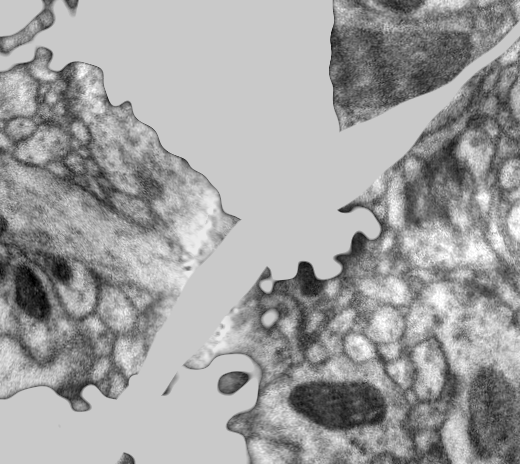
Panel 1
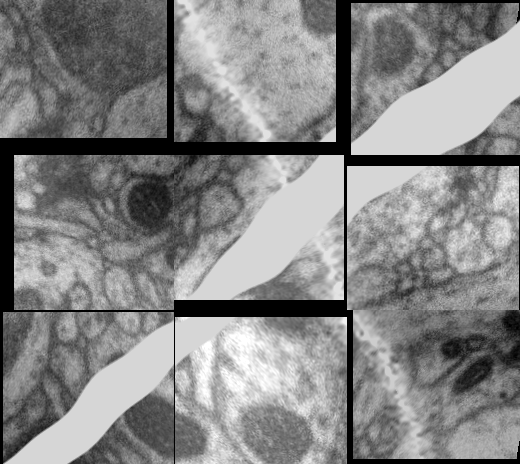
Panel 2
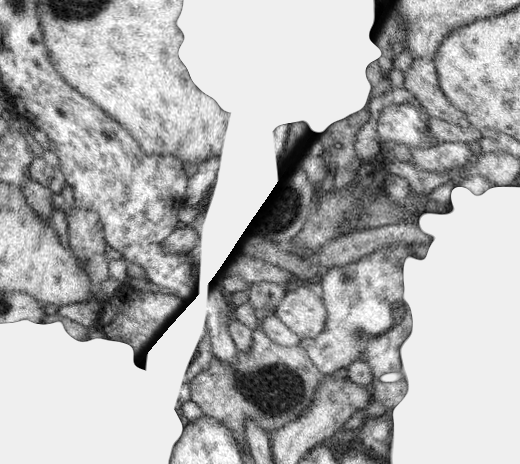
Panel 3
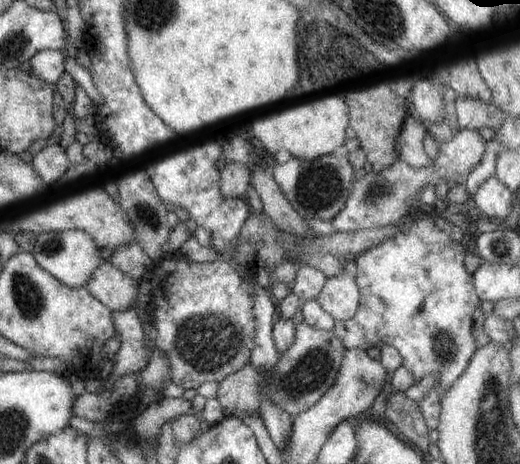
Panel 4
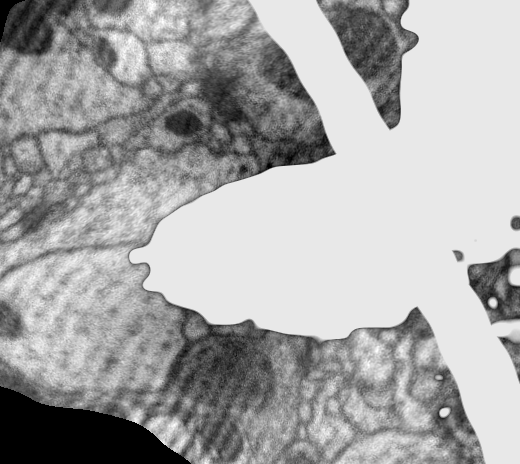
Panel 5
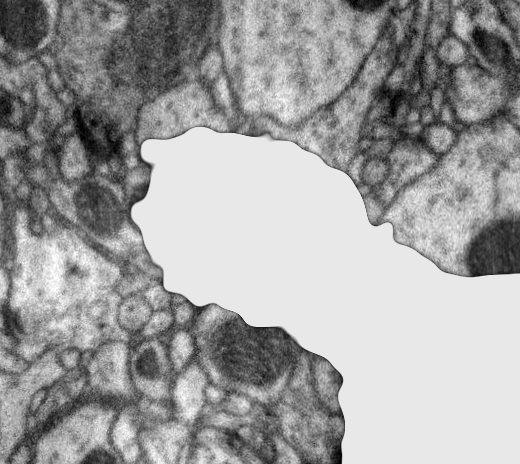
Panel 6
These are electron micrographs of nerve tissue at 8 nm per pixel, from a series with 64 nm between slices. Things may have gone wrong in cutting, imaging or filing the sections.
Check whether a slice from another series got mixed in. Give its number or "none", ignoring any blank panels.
none

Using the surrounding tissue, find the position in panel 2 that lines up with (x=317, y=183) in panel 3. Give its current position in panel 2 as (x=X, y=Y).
(x=108, y=189)

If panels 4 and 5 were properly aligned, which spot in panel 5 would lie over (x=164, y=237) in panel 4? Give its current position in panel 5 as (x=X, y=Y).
(x=200, y=119)

